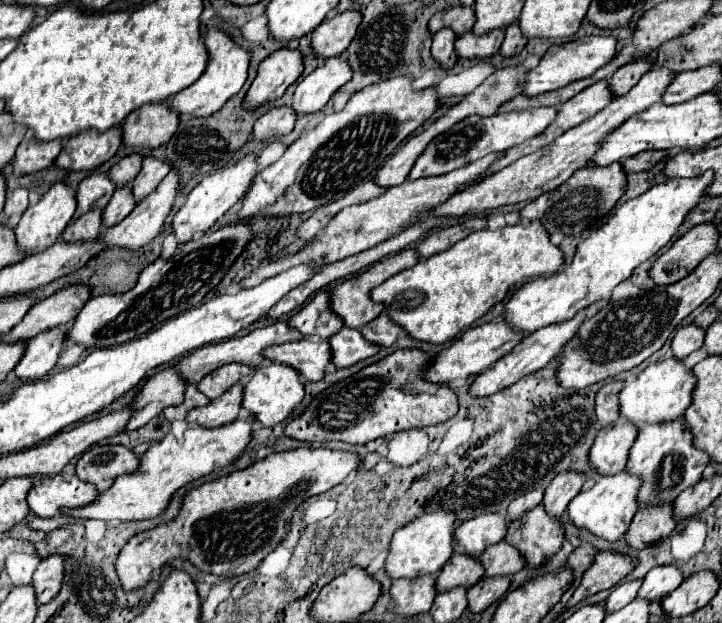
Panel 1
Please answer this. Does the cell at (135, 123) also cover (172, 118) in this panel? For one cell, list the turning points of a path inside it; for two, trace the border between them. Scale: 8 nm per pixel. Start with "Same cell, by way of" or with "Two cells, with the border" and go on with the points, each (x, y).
Same cell, by way of (153, 121)

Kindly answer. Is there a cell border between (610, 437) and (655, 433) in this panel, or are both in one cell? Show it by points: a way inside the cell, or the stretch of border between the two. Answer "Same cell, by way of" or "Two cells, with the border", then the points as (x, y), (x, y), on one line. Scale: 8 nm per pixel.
Two cells, with the border (625, 471), (627, 461), (629, 458), (629, 453), (631, 450), (631, 445), (634, 445), (635, 437), (638, 437), (640, 426)

